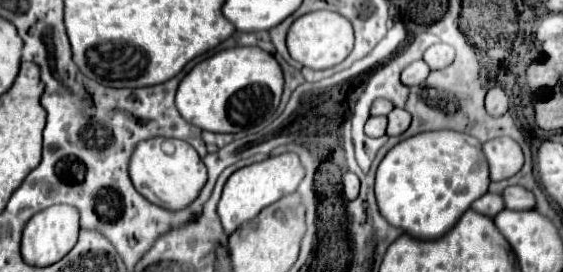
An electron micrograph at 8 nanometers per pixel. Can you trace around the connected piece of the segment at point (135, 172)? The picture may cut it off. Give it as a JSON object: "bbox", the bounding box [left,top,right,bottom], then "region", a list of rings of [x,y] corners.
{"bbox":[129,138,207,210],"region":[[[165,138],[145,140],[141,146],[135,148],[133,160],[129,166],[129,174],[133,186],[153,204],[167,208],[167,210],[183,210],[187,208],[201,192],[207,182],[207,168],[201,162],[199,154],[193,146],[181,140],[169,140],[169,150],[165,148]]]}

